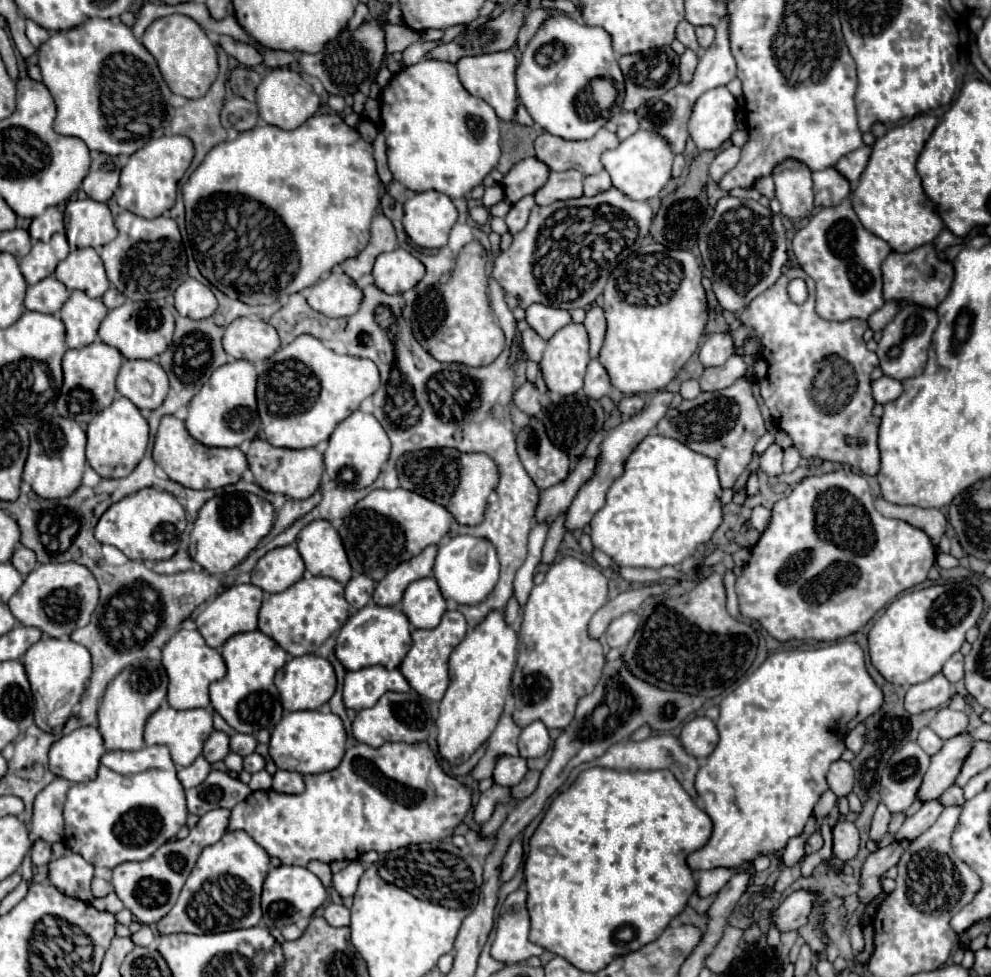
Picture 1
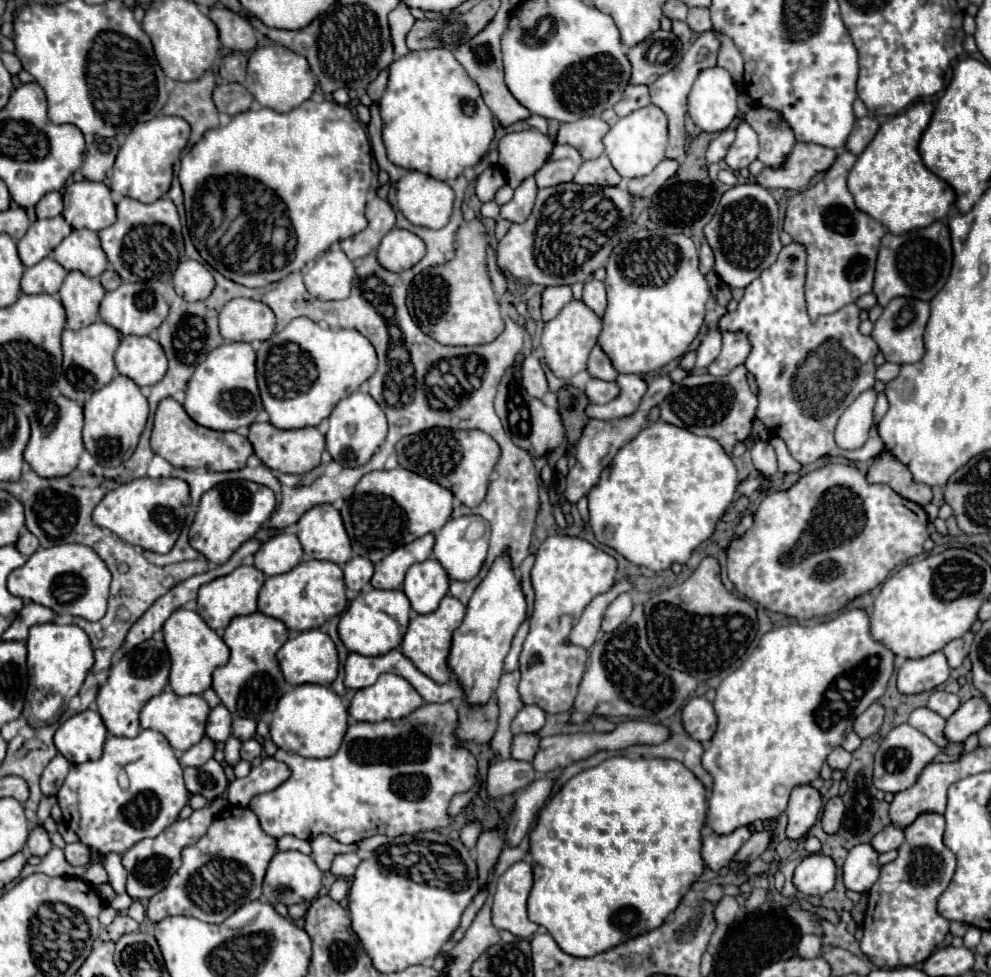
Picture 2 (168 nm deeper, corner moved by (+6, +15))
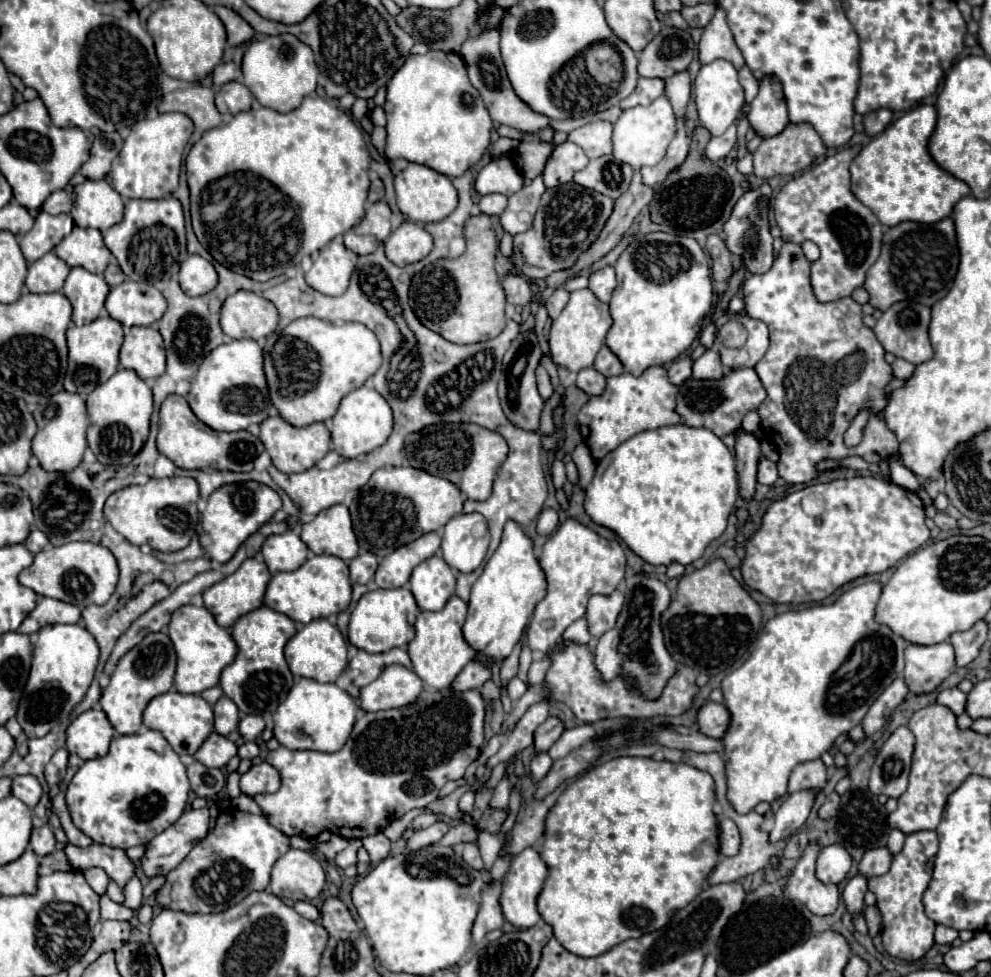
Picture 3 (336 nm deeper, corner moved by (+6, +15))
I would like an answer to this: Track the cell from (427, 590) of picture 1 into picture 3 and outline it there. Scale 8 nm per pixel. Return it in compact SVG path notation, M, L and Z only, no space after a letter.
M440 554L418 564L410 576L410 590L420 610L442 610L454 594L456 574Z

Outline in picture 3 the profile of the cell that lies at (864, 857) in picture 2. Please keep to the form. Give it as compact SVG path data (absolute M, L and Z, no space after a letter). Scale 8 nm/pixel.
M854 876L846 888L844 888L844 904L848 908L848 914L852 916L852 922L854 922L854 928L858 932L866 932L866 920L864 920L864 894L868 890L868 880L864 876Z

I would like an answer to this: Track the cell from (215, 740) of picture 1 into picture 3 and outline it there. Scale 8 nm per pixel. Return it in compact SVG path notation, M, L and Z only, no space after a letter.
M222 696L214 704L214 730L222 736L228 736L232 730L238 728L238 722L240 722L238 706L228 696Z

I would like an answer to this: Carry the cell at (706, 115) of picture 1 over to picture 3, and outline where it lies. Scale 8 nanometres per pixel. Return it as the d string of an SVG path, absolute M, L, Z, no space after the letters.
M714 60L710 64L704 64L698 70L694 82L694 98L700 114L700 124L706 126L712 136L724 134L726 128L738 120L744 104L744 90L738 82L738 70L728 60Z

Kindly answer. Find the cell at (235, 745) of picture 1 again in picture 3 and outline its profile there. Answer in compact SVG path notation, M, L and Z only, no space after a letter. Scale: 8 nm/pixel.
M248 714L240 720L240 726L238 726L238 732L242 734L244 740L256 740L264 730L264 720L262 716L256 716L256 714Z

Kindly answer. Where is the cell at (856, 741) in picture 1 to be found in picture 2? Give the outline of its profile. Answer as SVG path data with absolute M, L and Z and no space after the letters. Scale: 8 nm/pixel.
M874 702L872 706L868 706L868 708L854 720L852 728L854 728L854 732L856 732L860 738L868 738L868 736L872 736L872 734L880 728L882 718L884 718L884 710L882 710L882 706L880 706L878 702Z

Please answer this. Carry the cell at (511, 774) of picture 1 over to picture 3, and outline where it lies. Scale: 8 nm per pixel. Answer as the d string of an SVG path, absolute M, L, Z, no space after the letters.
M550 716L538 730L536 730L536 736L534 736L534 748L538 752L548 752L550 746L562 736L564 732L564 724L560 718L556 716Z

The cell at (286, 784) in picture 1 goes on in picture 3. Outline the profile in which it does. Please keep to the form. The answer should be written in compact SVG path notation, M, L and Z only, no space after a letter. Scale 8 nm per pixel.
M268 762L252 766L246 774L240 776L242 794L256 796L266 792L276 792L280 788L280 774Z

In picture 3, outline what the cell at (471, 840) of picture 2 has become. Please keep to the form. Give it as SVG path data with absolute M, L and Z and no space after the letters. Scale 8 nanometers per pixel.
M466 842L462 846L462 858L466 864L470 864L474 870L482 870L484 864L482 864L482 858L480 858L480 850L478 846L474 846L472 842Z

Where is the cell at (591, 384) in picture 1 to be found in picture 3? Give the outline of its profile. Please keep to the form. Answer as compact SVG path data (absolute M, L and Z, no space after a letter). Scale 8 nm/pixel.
M608 346L600 348L600 352L598 352L596 360L594 360L594 368L596 368L600 374L604 374L606 378L608 378L608 376L618 376L618 374L624 372L622 362L618 360L618 356L616 356Z

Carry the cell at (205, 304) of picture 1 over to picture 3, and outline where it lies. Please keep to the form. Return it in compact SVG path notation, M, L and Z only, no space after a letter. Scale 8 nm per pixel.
M200 254L188 256L180 266L180 288L188 296L202 296L218 284L218 274L214 266Z

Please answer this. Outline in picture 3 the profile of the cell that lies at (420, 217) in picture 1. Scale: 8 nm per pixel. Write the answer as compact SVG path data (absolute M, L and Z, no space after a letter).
M410 162L400 174L396 174L394 188L396 188L396 202L398 202L400 212L404 212L414 222L424 222L424 224L438 222L446 218L448 214L452 214L454 208L458 206L458 194L450 178L422 164Z

